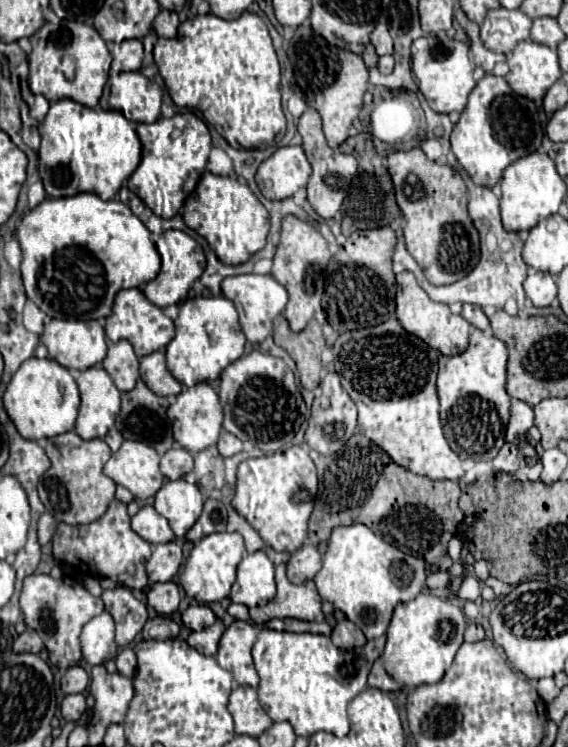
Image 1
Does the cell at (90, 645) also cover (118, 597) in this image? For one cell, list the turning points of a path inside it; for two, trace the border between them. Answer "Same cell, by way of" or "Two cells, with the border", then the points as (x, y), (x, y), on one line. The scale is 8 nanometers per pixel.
Two cells, with the border (104, 610), (107, 610), (107, 612), (111, 614), (111, 616), (113, 617), (116, 626), (115, 642), (117, 643), (119, 649)

